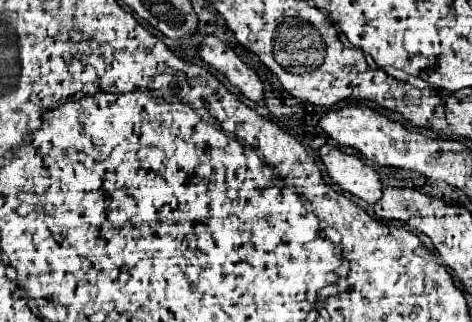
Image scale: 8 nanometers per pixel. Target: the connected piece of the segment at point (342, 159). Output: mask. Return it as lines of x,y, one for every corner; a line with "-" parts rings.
322,145
318,149
318,155
334,183
338,183
344,191
362,197
370,205
378,201
382,185
380,175
374,167
364,165
356,155
344,153
342,149
334,145

